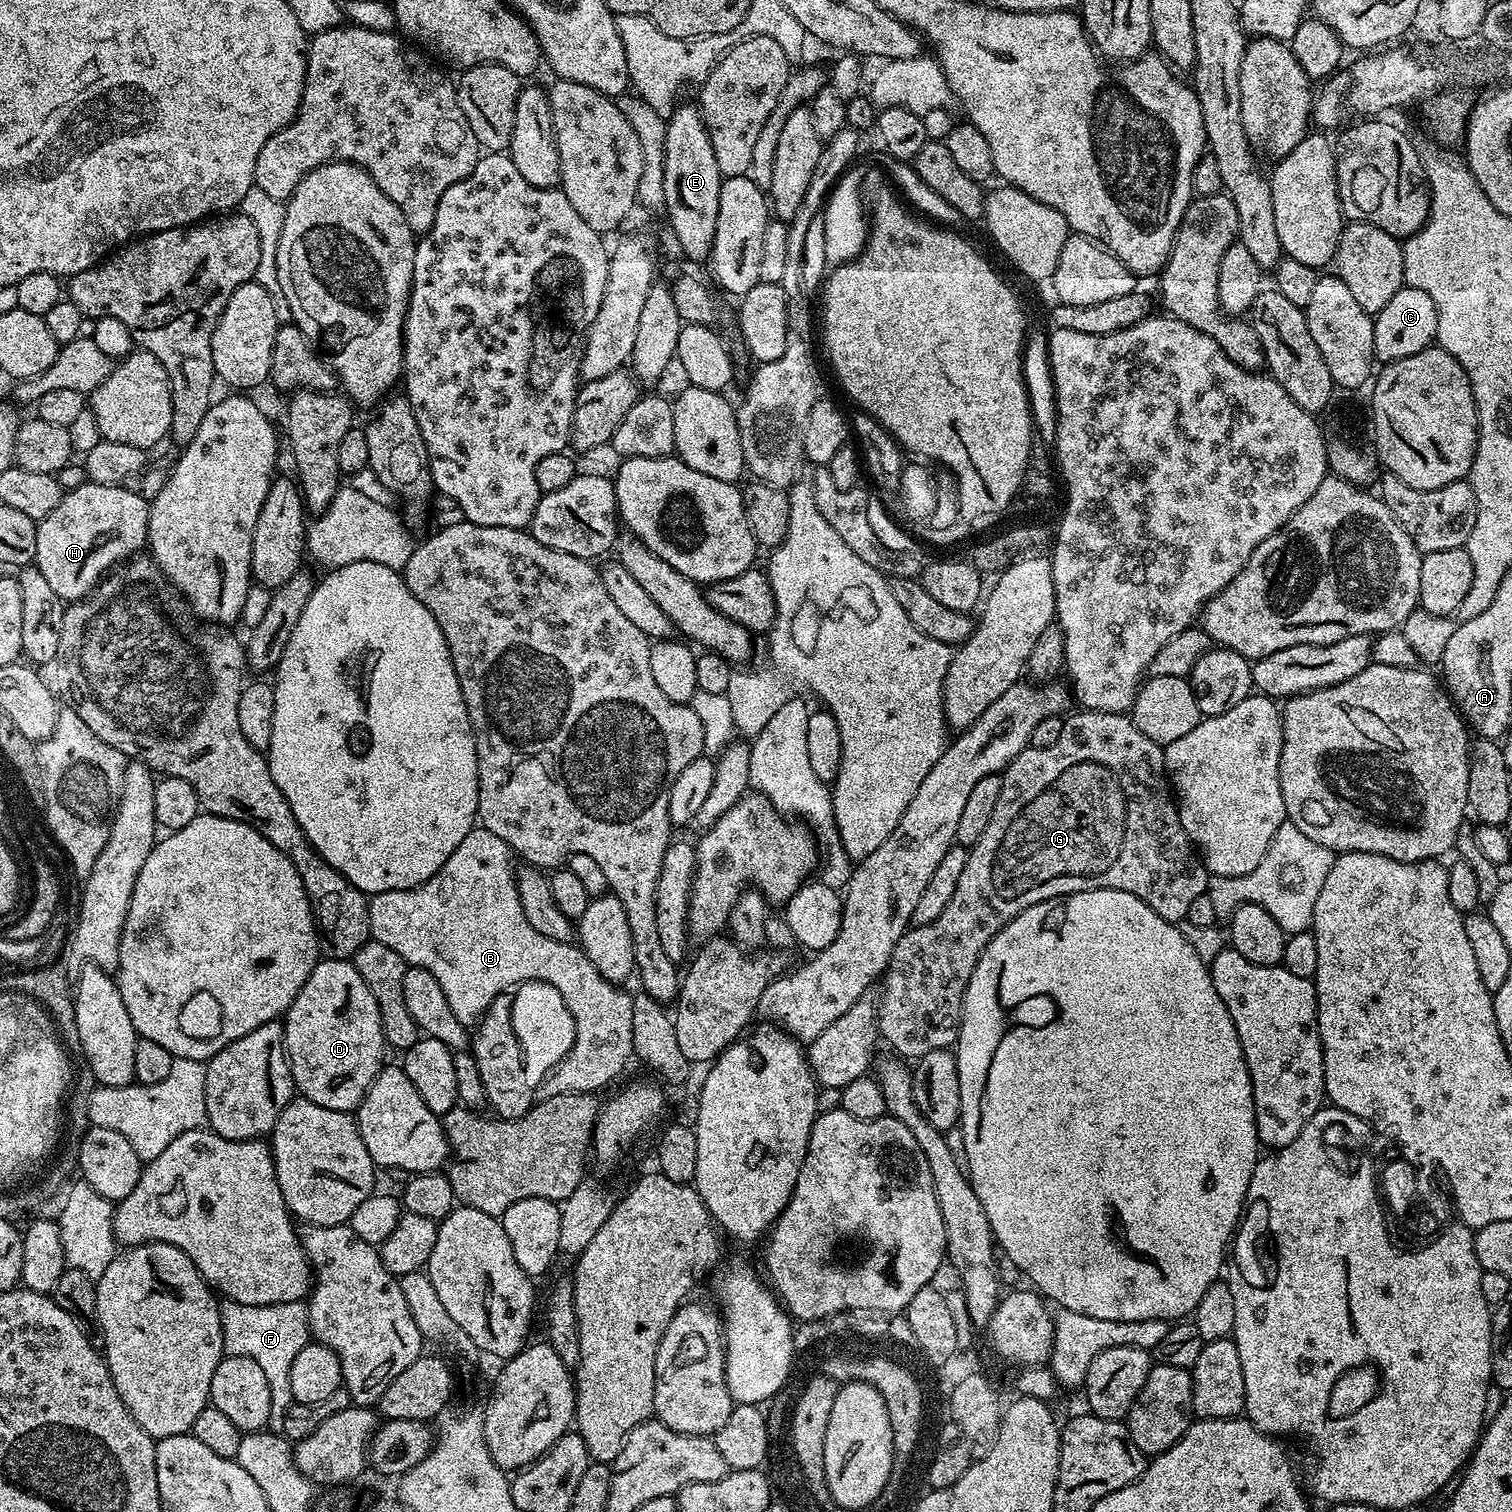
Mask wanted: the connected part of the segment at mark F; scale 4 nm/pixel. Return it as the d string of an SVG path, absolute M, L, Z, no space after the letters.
M224 1300L220 1306L220 1321L225 1353L254 1358L254 1362L262 1366L262 1374L266 1374L266 1382L270 1382L271 1423L278 1426L284 1421L285 1410L294 1402L290 1394L290 1365L298 1350L310 1342L307 1303L295 1300L285 1304L246 1306L233 1300Z

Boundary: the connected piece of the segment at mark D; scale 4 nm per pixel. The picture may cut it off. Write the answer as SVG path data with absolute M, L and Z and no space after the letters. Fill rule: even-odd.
M317 959L314 970L310 970L310 978L306 978L302 990L298 990L294 1002L284 1013L282 1023L284 1049L288 1055L295 1091L303 1099L318 1106L326 1106L326 1110L355 1113L364 1101L374 1078L380 1073L380 1069L385 1067L386 1041L378 1014L378 1002L374 1002L370 986L362 982L362 974L358 974L351 960Z

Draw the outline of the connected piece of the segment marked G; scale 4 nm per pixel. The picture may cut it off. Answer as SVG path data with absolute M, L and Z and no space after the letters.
M1073 711L1064 720L1062 735L1054 746L1023 748L1009 762L1002 773L998 806L994 806L994 815L982 838L968 848L966 867L958 878L954 898L946 902L946 910L934 922L909 927L898 946L894 946L882 977L884 989L876 1010L879 1035L897 1057L912 1062L930 1054L930 1050L951 1049L960 1033L966 986L982 950L986 950L998 930L1038 902L1099 888L1122 890L1142 898L1166 922L1179 925L1188 918L1194 898L1207 893L1209 879L1208 869L1186 830L1182 830L1178 805L1166 775L1163 747L1146 738L1134 726L1131 715Z

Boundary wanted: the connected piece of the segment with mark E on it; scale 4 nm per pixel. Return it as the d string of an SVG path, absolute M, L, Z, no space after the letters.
M677 103L672 115L666 120L666 158L664 159L664 185L666 186L666 194L664 195L663 211L668 212L668 224L672 227L672 232L676 235L676 244L684 251L684 256L688 260L704 260L707 261L712 254L712 243L714 242L714 230L718 226L718 194L720 193L721 174L718 170L718 161L714 158L714 146L710 146L710 134L706 134L706 126L700 117L700 109L695 103L684 104Z

